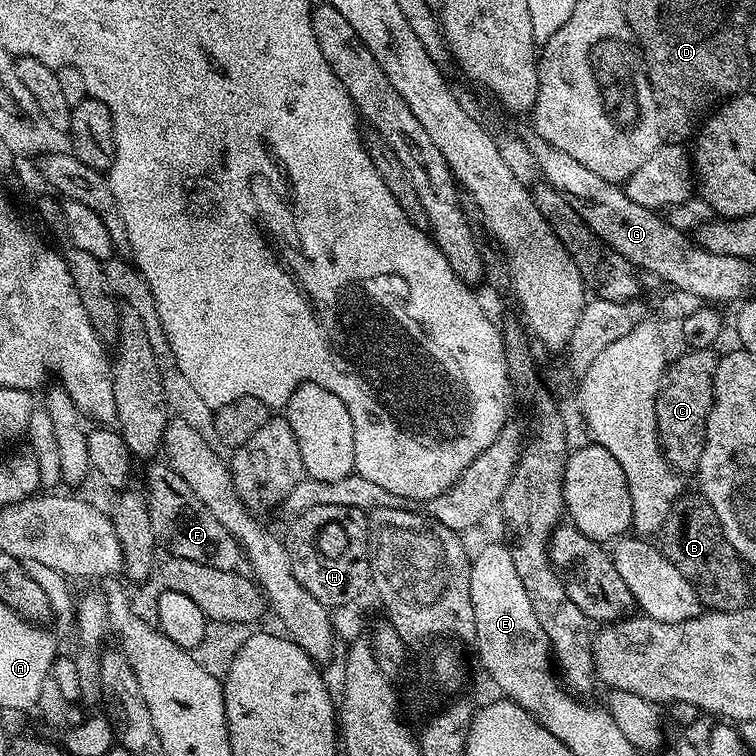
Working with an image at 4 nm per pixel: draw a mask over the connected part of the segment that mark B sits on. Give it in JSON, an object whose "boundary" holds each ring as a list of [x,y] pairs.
{"boundary":[[[682,494],[672,503],[670,514],[664,519],[662,551],[680,571],[682,578],[694,586],[705,609],[733,612],[749,603],[748,580],[744,577],[746,568],[734,546],[730,546],[718,522],[718,514],[714,514],[714,506],[710,506],[702,494],[695,495]]]}

